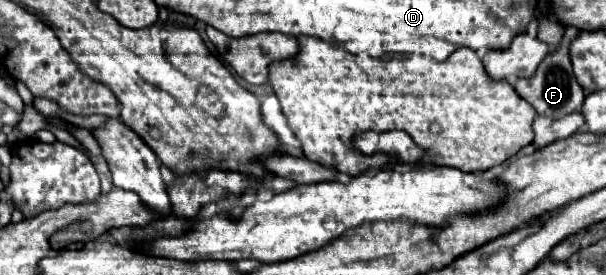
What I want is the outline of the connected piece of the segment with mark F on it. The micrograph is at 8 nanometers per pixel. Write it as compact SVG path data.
M561 44L561 52L551 52L547 54L547 58L539 64L537 72L533 78L529 80L517 80L515 82L515 90L521 98L525 98L539 116L547 116L547 118L565 118L573 112L579 112L585 100L585 92L583 88L577 84L577 78L573 76L573 68L569 62L569 50L563 48Z

